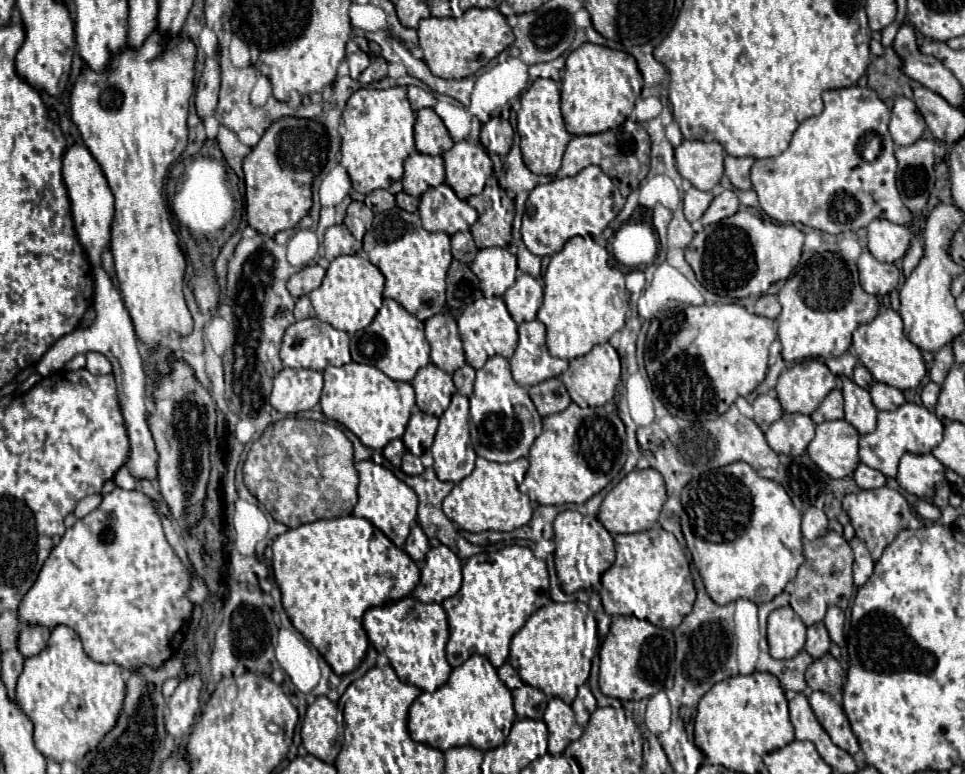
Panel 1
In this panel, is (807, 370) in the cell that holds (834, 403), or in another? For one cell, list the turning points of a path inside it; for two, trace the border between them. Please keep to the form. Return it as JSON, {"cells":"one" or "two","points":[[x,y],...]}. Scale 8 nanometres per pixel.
{"cells":"two","points":[[811,416],[816,412],[816,409],[818,409],[818,407],[822,404],[822,401],[824,401],[824,399],[839,384]]}

